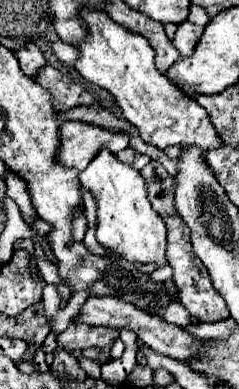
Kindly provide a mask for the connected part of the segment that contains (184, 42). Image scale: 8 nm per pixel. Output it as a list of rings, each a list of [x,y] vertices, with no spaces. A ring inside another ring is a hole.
[[[182,22],[182,24],[178,24],[178,30],[176,30],[172,44],[178,48],[178,52],[182,56],[190,56],[198,44],[202,32],[204,32],[202,26],[196,26],[192,22]]]

